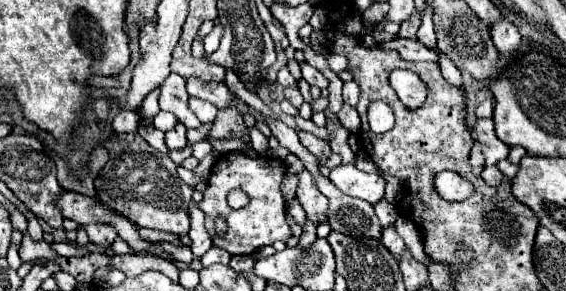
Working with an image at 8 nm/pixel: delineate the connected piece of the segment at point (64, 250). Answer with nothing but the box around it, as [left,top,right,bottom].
[50,242,88,256]

